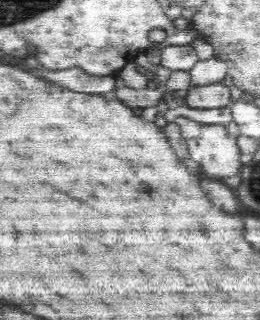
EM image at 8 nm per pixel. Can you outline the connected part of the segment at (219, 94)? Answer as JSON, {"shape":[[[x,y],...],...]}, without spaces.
{"shape":[[[225,81],[210,83],[204,86],[194,86],[184,97],[185,103],[194,109],[220,108],[230,106],[231,95]]]}

